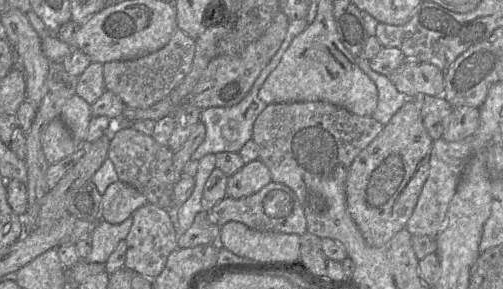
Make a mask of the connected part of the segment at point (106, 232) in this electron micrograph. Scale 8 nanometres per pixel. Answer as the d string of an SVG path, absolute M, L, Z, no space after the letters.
M132 216L123 221L120 224L110 224L106 221L101 220L96 228L91 233L92 238L92 250L86 259L81 259L84 263L104 263L108 260L109 256L116 249L119 243L127 237L130 228L132 226Z

